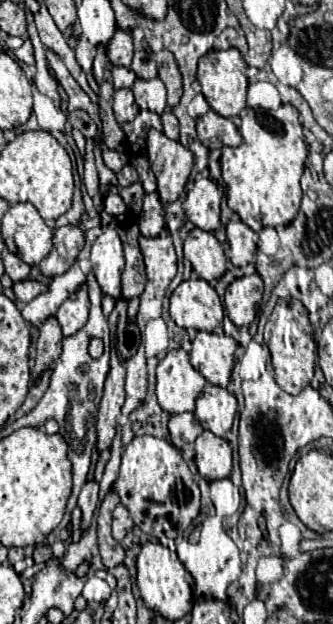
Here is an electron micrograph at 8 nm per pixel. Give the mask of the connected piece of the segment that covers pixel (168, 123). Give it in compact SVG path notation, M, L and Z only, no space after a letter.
M170 109L162 113L162 123L164 123L164 135L168 139L178 139L178 119Z

